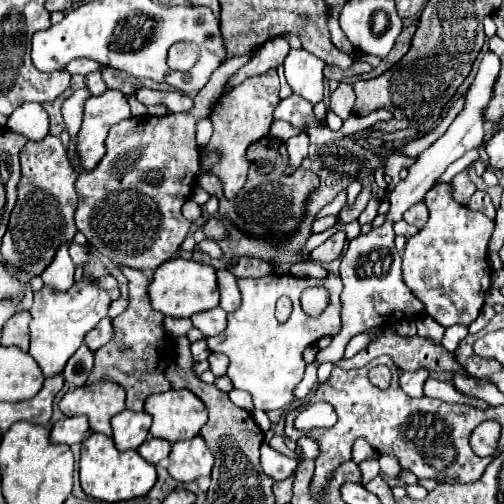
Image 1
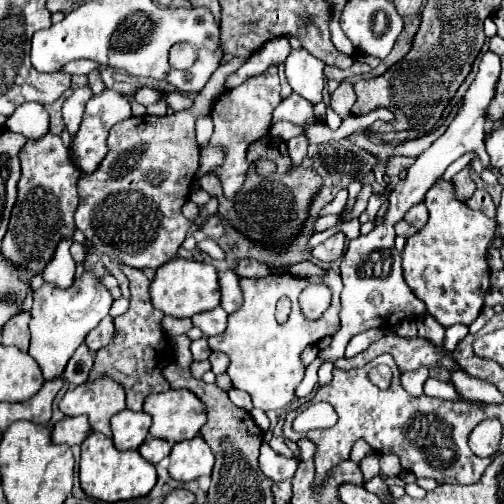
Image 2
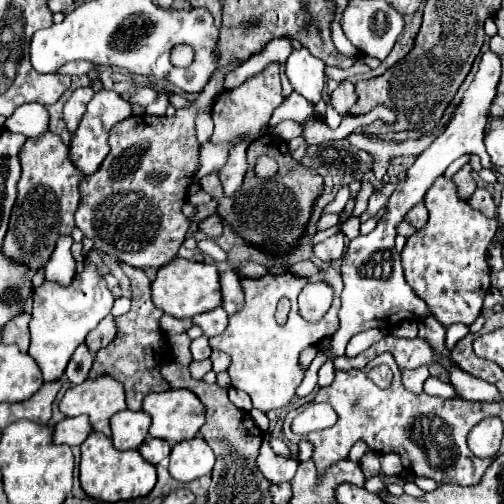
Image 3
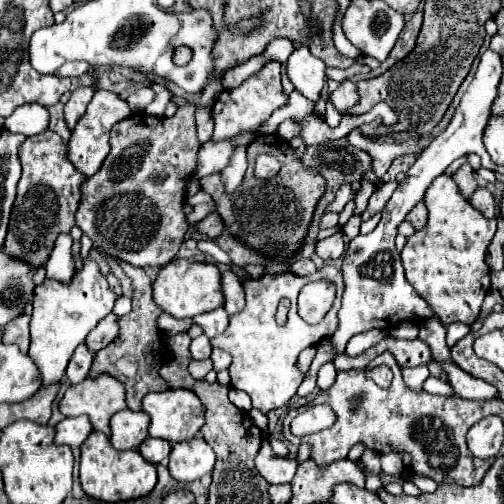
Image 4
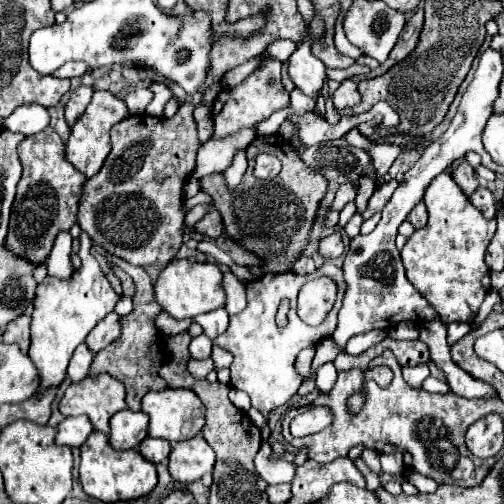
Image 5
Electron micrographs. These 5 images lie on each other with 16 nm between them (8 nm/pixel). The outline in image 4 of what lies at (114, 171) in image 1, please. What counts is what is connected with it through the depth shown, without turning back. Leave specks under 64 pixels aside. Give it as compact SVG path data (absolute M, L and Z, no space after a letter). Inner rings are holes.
M228 70L222 74L216 74L210 84L200 92L200 98L196 104L188 104L188 108L178 108L178 112L170 118L158 118L158 116L130 116L116 124L110 134L110 154L106 156L100 170L86 178L80 186L82 200L76 212L76 226L94 242L94 246L104 252L110 258L124 260L138 268L148 266L164 266L178 254L178 248L184 242L184 236L190 228L182 206L186 200L186 186L192 180L192 174L196 172L198 164L198 148L200 142L196 138L196 124L194 114L198 108L210 108L218 94L222 92L222 78ZM76 88L70 96L70 100L64 104L64 120L68 128L76 128L78 120L85 113L86 107L94 95L92 88Z

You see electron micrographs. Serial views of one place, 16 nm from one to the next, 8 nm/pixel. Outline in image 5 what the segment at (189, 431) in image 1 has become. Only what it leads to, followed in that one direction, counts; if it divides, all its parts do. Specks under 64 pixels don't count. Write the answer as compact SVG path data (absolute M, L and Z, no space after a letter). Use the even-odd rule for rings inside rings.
M166 388L162 392L148 392L142 398L142 410L150 416L150 426L148 426L148 434L152 438L164 438L168 442L182 442L182 440L190 440L194 438L202 426L204 426L204 404L200 402L200 398L192 392L192 390L172 390Z

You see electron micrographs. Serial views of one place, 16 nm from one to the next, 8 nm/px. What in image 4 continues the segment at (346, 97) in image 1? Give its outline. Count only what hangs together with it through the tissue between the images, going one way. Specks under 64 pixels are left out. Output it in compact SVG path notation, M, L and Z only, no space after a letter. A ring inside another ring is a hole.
M346 80L342 82L332 94L330 94L330 102L334 104L334 108L340 114L346 114L356 102L358 102L358 94L356 94L356 84Z

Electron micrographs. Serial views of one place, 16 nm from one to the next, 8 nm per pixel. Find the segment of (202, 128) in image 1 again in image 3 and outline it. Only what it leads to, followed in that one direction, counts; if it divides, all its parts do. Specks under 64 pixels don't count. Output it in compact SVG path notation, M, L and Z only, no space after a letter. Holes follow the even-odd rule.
M198 114L196 118L196 132L198 132L198 142L200 144L206 144L210 141L210 136L212 136L212 118L210 114Z

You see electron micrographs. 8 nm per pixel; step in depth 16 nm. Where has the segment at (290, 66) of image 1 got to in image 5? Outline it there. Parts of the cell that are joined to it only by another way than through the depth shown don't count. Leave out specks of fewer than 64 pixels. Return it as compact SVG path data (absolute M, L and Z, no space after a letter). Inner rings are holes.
M302 42L298 50L290 56L288 74L296 88L300 88L308 98L318 100L318 92L324 86L326 74L324 74L324 64L312 56L308 42Z

